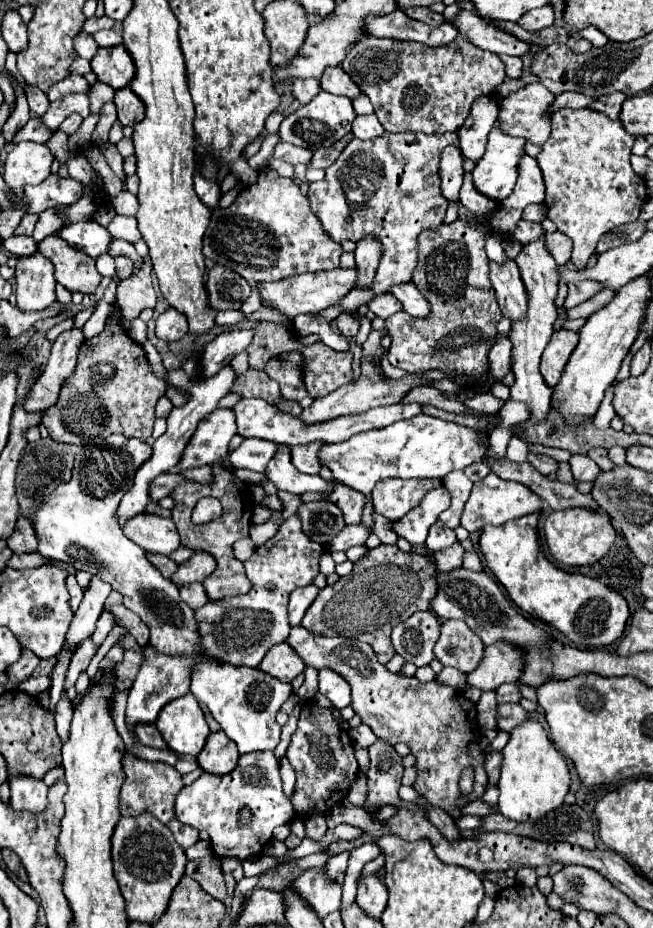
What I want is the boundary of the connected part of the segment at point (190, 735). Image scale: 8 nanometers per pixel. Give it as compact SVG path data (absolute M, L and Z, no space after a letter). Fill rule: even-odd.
M192 693L164 705L156 719L156 727L168 747L194 757L200 753L210 733L204 713Z

